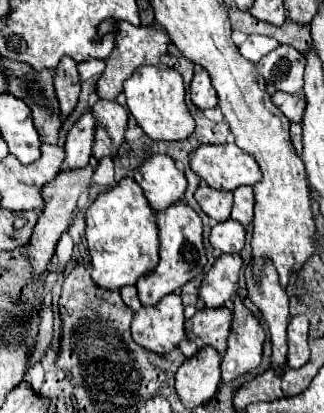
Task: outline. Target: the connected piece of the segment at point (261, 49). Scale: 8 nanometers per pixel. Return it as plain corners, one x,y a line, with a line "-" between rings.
252,34
246,38
246,42
240,46
240,54
246,56
252,62
258,62
262,56
266,56
268,52
272,52
274,48
278,48
280,44
270,38
270,36
260,36
260,34

